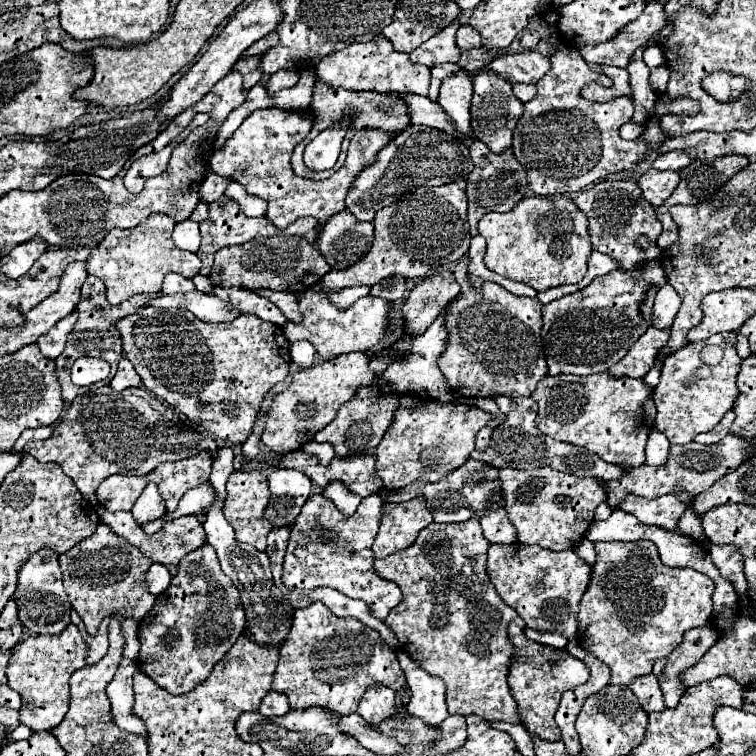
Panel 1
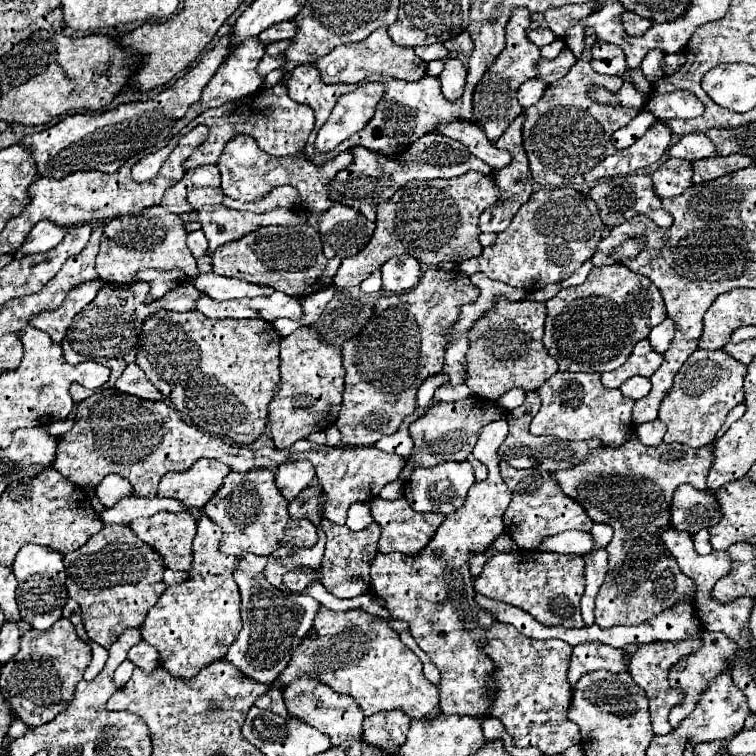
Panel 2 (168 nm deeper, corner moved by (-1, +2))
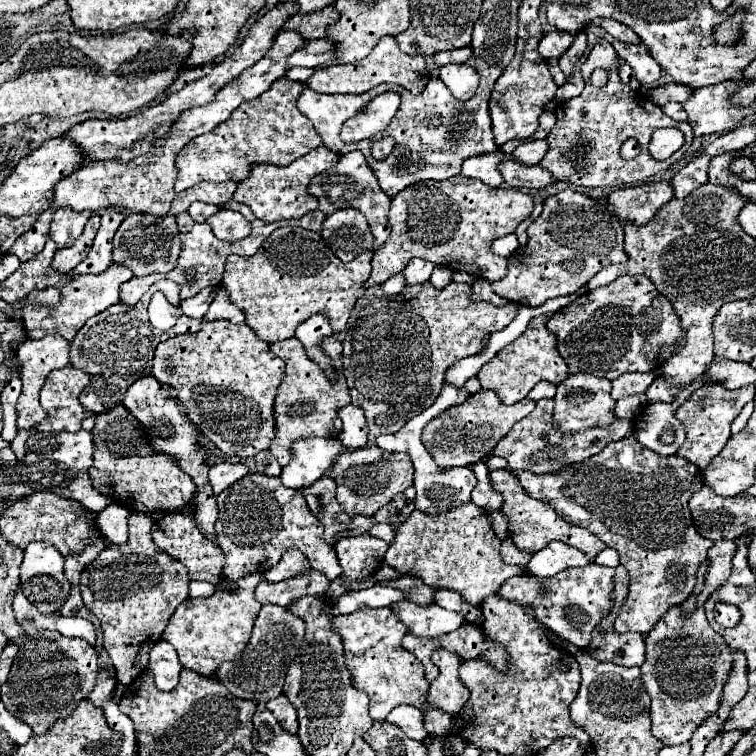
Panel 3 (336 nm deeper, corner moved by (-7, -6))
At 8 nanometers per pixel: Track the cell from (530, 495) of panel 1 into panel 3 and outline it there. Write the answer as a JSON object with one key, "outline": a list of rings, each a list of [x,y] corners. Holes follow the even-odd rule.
{"outline":[[[497,469],[489,477],[491,477],[493,487],[505,499],[503,501],[503,511],[509,515],[509,537],[521,551],[533,553],[533,551],[539,551],[541,547],[545,547],[549,541],[561,541],[561,543],[567,543],[571,547],[577,547],[577,549],[585,551],[589,557],[595,557],[605,547],[605,543],[601,543],[601,539],[597,539],[593,533],[585,531],[583,527],[577,527],[577,525],[565,521],[561,515],[557,515],[553,511],[553,507],[549,507],[549,503],[533,499],[531,495],[527,495],[513,471]]]}

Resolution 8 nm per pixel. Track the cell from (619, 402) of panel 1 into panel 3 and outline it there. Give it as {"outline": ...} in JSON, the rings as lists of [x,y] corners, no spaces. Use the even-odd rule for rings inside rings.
{"outline":[[[577,373],[569,375],[563,383],[557,385],[557,395],[553,397],[555,401],[555,411],[553,411],[553,425],[563,433],[563,435],[575,435],[581,431],[587,431],[591,427],[609,427],[611,423],[617,421],[613,415],[615,401],[609,395],[611,391],[611,381],[609,379],[599,379],[589,373]]]}

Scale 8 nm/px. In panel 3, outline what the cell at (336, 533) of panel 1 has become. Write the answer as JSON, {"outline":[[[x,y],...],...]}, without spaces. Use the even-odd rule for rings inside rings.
{"outline":[[[369,535],[359,537],[343,537],[335,543],[335,553],[343,573],[329,587],[329,601],[337,603],[337,599],[345,593],[345,583],[363,581],[369,571],[379,569],[383,565],[383,555],[387,551],[387,543]]]}

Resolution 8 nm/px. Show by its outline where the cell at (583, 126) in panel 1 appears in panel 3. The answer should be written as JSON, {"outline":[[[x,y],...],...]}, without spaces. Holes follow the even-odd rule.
{"outline":[[[599,37],[581,68],[581,74],[586,80],[583,93],[579,97],[573,97],[555,107],[557,121],[555,121],[553,131],[545,137],[549,149],[543,155],[543,159],[539,161],[539,165],[545,171],[549,171],[557,181],[565,181],[569,185],[583,185],[583,187],[591,187],[591,189],[595,189],[595,187],[613,187],[613,189],[629,187],[637,181],[657,175],[659,171],[665,171],[669,165],[673,165],[677,159],[683,157],[683,153],[689,149],[689,145],[693,141],[693,129],[689,127],[689,123],[677,123],[677,121],[669,119],[661,111],[659,105],[645,99],[645,95],[641,97],[639,91],[631,91],[629,87],[619,83],[615,59],[617,59],[617,53],[613,51],[611,43],[603,37]],[[597,67],[601,67],[609,73],[605,87],[593,87],[589,81],[593,69],[597,69]],[[657,127],[677,127],[685,135],[683,147],[665,161],[653,159],[647,149],[649,139]],[[629,137],[635,137],[639,141],[641,153],[635,159],[625,161],[619,155],[619,147]]]}

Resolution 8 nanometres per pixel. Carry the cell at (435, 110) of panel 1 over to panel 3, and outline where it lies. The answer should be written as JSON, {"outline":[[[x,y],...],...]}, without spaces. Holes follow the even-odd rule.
{"outline":[[[503,159],[499,163],[499,171],[505,179],[507,185],[511,187],[525,187],[525,189],[541,189],[549,183],[553,183],[555,179],[541,169],[539,165],[529,165],[525,167],[525,163],[519,163],[517,159]]]}

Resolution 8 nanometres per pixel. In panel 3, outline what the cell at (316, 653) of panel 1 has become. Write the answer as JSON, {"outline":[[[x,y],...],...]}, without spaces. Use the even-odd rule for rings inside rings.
{"outline":[[[361,607],[349,615],[333,617],[333,631],[343,639],[347,669],[353,679],[353,687],[357,691],[365,691],[371,699],[369,713],[373,721],[385,721],[385,717],[397,705],[413,705],[423,711],[425,729],[431,737],[451,735],[453,717],[437,707],[429,707],[427,691],[429,681],[425,679],[425,669],[415,655],[403,649],[401,639],[407,635],[407,627],[391,613],[389,607]]]}

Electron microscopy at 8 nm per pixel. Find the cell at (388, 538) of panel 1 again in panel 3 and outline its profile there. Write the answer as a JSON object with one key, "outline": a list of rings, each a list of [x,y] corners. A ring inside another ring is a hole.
{"outline":[[[475,503],[455,507],[453,511],[443,513],[443,515],[435,515],[435,517],[425,515],[421,511],[413,511],[407,517],[407,521],[389,523],[389,525],[395,531],[395,537],[393,537],[391,547],[385,553],[387,565],[391,565],[395,571],[417,575],[427,585],[431,585],[435,589],[441,587],[441,589],[457,591],[469,603],[483,603],[485,597],[497,593],[497,587],[501,587],[501,583],[505,583],[505,579],[523,573],[521,565],[509,565],[501,559],[501,541],[497,539],[497,535],[493,535],[489,521],[485,519],[485,515],[481,515],[481,509]]]}

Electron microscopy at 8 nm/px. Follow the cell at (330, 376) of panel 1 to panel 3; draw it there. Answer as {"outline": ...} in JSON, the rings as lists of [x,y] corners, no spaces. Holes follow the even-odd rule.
{"outline":[[[295,337],[277,341],[271,345],[273,353],[285,361],[285,377],[279,385],[277,397],[275,397],[275,429],[277,435],[271,441],[271,451],[277,457],[279,465],[285,467],[291,461],[291,443],[297,439],[309,439],[309,437],[337,437],[341,431],[341,419],[339,419],[339,409],[345,407],[345,403],[351,403],[349,387],[345,381],[343,373],[343,357],[341,357],[341,341],[335,337],[325,337],[321,341],[321,349],[325,355],[331,357],[333,367],[339,371],[337,381],[333,383],[325,371],[311,361],[307,355],[307,349],[297,341]]]}

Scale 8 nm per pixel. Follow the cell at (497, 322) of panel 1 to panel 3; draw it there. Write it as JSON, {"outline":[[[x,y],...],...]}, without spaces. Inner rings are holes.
{"outline":[[[541,315],[541,317],[533,319],[521,337],[517,337],[513,343],[509,343],[489,363],[485,363],[481,367],[481,371],[477,375],[481,381],[481,387],[495,391],[497,397],[505,405],[513,405],[513,403],[525,399],[527,393],[533,389],[533,385],[537,385],[539,381],[549,381],[553,385],[559,385],[565,377],[569,377],[567,365],[561,359],[561,355],[557,353],[557,339],[547,329],[549,317],[551,315]]]}

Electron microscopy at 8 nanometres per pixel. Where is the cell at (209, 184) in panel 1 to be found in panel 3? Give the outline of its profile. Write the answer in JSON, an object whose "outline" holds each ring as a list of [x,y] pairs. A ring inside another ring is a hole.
{"outline":[[[195,201],[195,203],[191,203],[191,207],[189,207],[189,215],[195,219],[195,221],[205,221],[209,215],[213,215],[213,213],[217,213],[221,207],[219,205],[211,205],[211,203],[201,203],[201,201]]]}

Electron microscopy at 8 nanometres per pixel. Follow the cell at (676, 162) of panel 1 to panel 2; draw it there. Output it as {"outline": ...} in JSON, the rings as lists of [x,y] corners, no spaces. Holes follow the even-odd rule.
{"outline":[[[705,133],[683,135],[683,139],[679,139],[669,149],[669,157],[679,157],[679,159],[687,159],[687,161],[705,159],[705,157],[711,157],[713,153],[715,153],[715,145],[711,145],[711,139],[707,139]]]}

